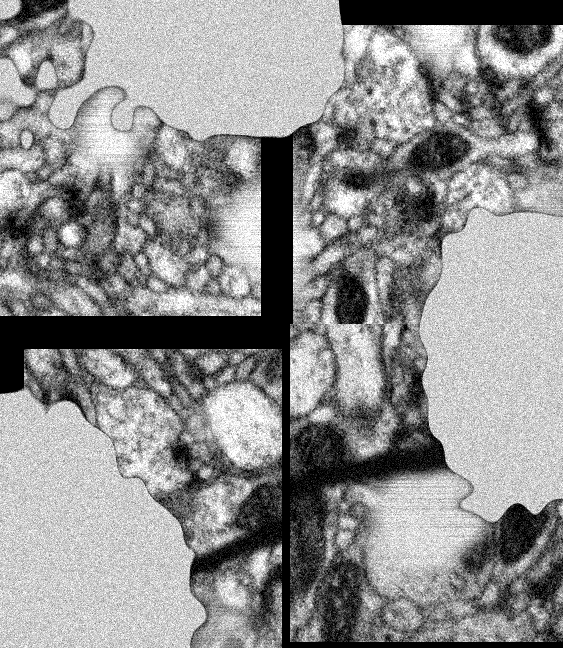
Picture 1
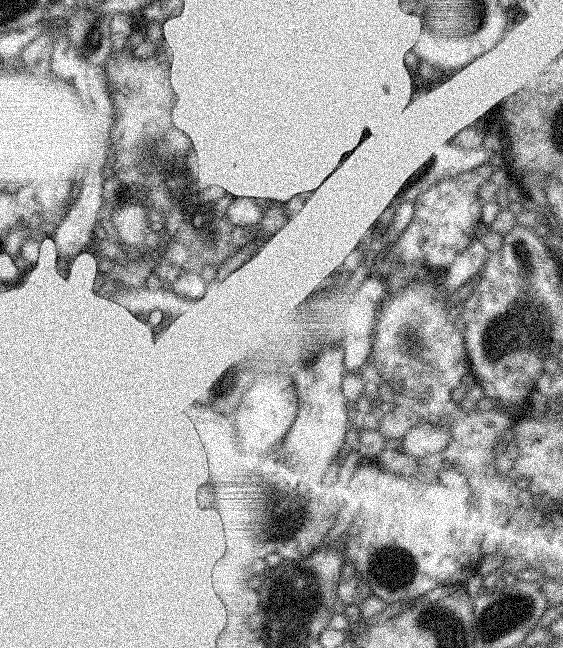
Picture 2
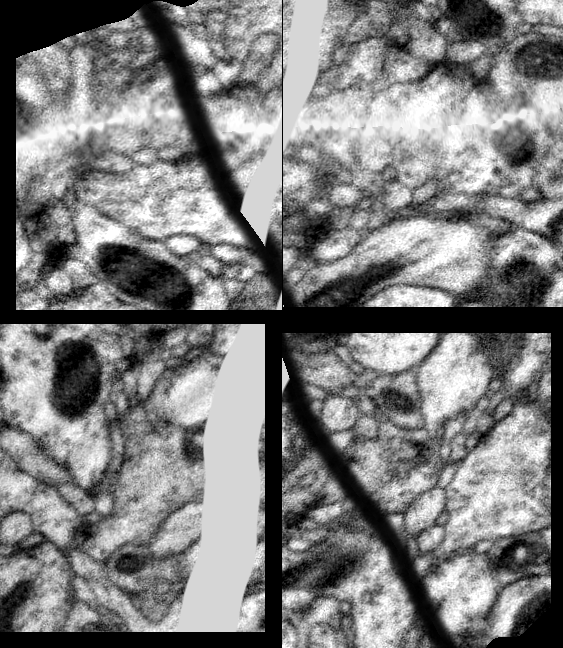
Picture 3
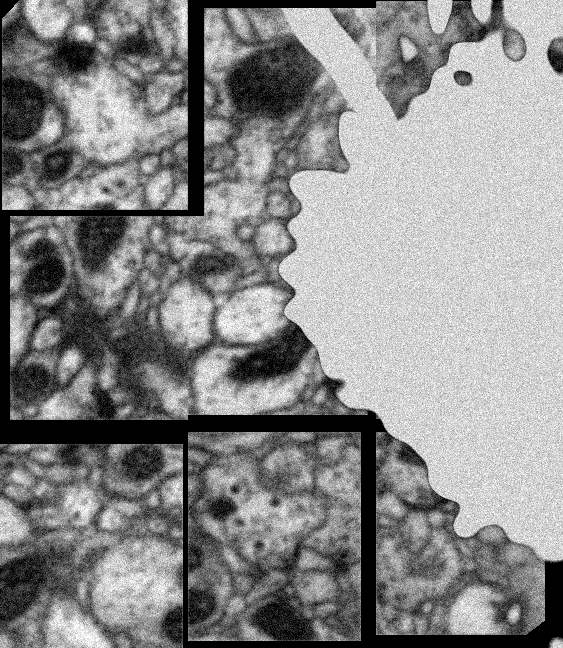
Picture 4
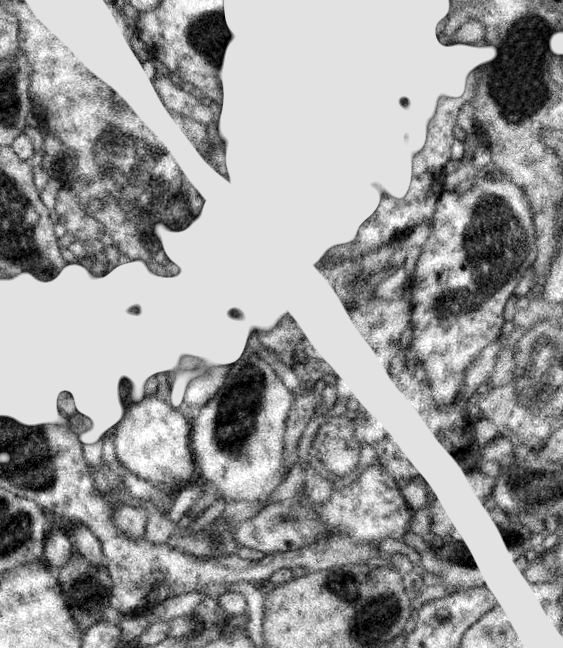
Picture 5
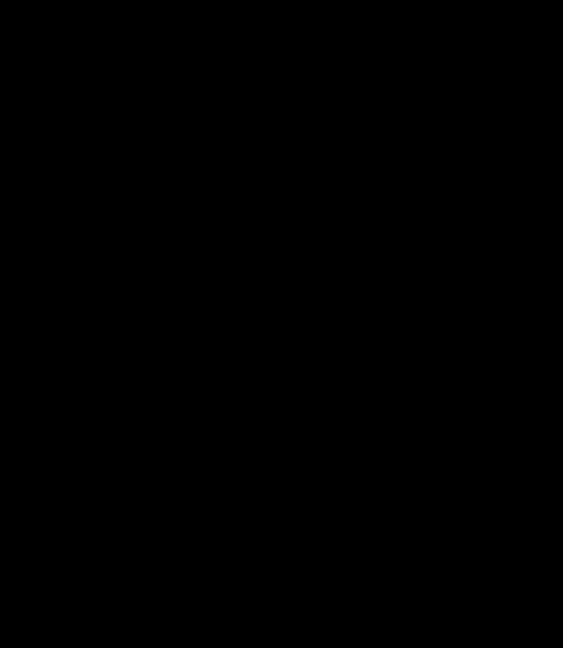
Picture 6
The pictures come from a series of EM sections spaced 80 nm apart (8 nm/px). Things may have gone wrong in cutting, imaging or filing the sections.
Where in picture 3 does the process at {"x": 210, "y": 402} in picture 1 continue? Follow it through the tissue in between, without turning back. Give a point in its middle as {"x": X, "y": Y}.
{"x": 454, "y": 377}

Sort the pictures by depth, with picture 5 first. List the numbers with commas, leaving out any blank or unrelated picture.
5, 4, 3, 2, 1

